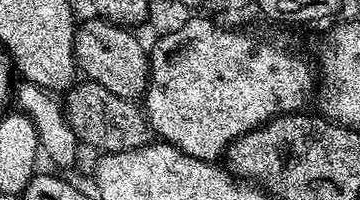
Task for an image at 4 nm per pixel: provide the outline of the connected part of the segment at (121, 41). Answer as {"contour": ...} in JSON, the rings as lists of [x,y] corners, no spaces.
{"contour":[[[93,19],[74,31],[74,59],[83,74],[100,87],[108,87],[112,95],[137,102],[150,84],[150,58],[147,46],[142,46],[129,28],[122,28],[103,19]]]}

